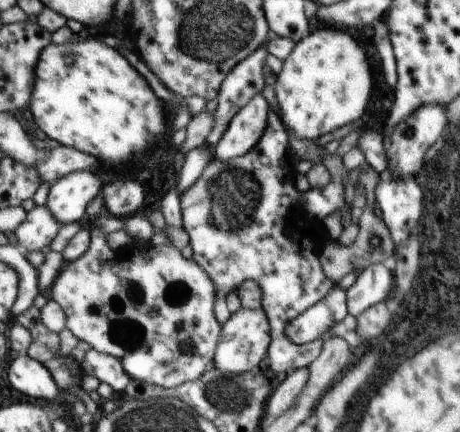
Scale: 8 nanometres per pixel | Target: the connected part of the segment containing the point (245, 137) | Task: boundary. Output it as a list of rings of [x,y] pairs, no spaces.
[[[262,94],[254,96],[228,123],[214,146],[215,158],[227,161],[252,150],[268,129],[270,112],[271,105],[267,99]]]

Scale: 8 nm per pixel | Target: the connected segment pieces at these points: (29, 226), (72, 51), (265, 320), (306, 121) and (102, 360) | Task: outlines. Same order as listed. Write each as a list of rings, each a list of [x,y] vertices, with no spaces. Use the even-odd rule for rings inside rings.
[[[46,205],[35,206],[27,212],[24,222],[16,228],[18,248],[25,254],[34,250],[42,250],[50,246],[56,238],[62,223],[58,222]]]
[[[75,37],[65,44],[48,44],[36,62],[36,79],[32,88],[31,106],[28,106],[36,125],[46,136],[60,145],[76,148],[96,157],[103,164],[132,164],[132,156],[146,154],[166,134],[166,118],[162,118],[162,104],[156,98],[148,81],[114,48],[100,40],[80,40]]]
[[[241,308],[223,324],[223,334],[216,353],[215,367],[225,373],[242,374],[242,372],[251,371],[266,356],[266,352],[269,352],[271,342],[271,323],[265,310]]]
[[[317,30],[296,43],[292,54],[283,61],[273,87],[288,136],[318,139],[364,114],[372,92],[370,64],[364,48],[348,34]]]
[[[91,349],[87,353],[81,354],[79,363],[82,374],[93,376],[100,382],[106,382],[114,392],[124,391],[131,381],[129,374],[123,369],[120,359],[115,356]]]

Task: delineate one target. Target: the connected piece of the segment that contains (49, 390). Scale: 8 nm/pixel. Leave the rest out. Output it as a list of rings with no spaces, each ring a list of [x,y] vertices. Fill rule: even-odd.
[[[20,355],[8,370],[8,380],[14,391],[21,392],[34,400],[54,400],[58,386],[52,374],[42,363],[27,355]]]

